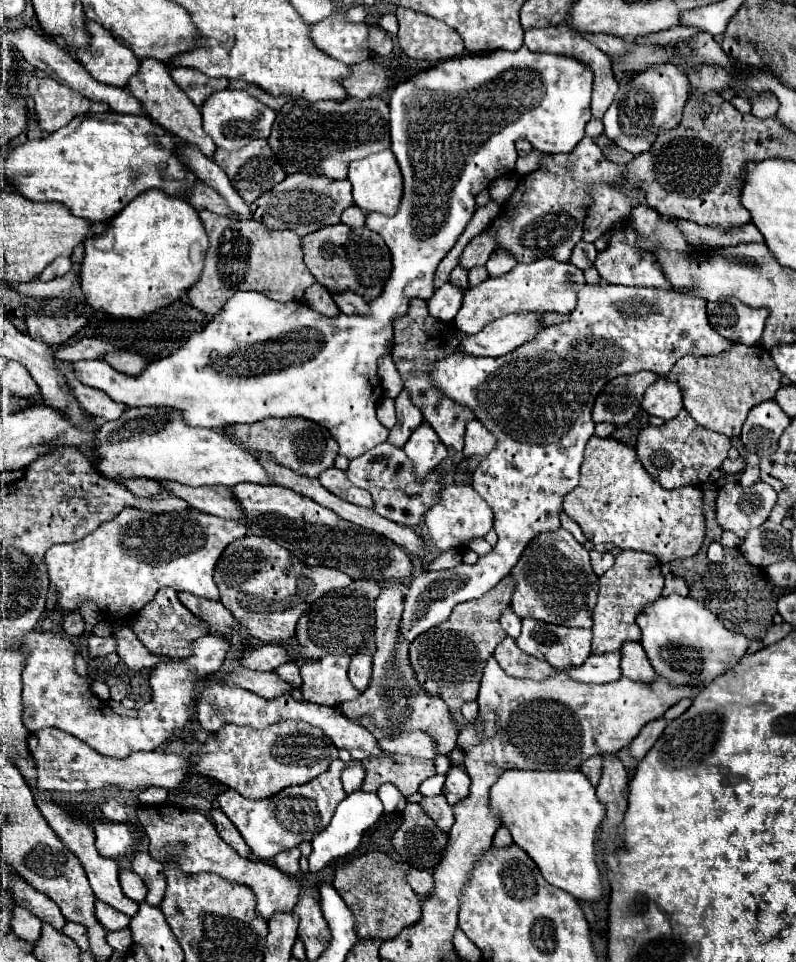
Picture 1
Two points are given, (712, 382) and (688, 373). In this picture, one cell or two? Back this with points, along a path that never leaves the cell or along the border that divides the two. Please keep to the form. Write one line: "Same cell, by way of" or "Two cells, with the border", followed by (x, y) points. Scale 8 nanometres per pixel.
Same cell, by way of (698, 377)

